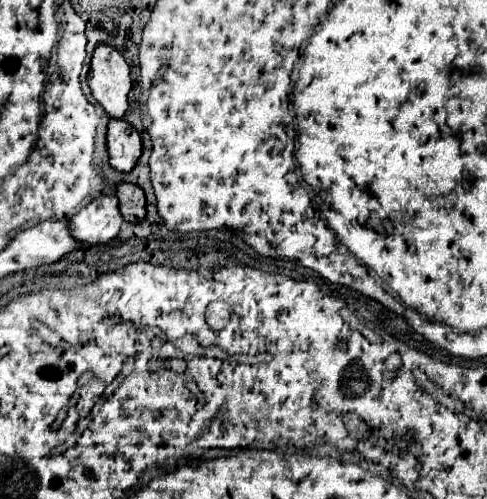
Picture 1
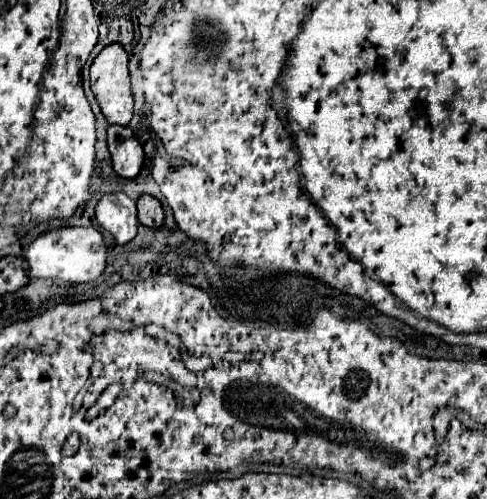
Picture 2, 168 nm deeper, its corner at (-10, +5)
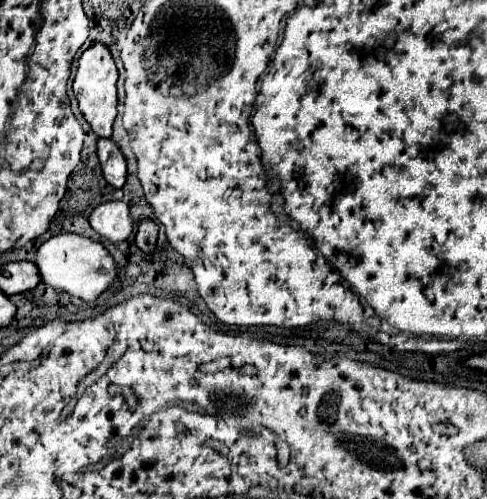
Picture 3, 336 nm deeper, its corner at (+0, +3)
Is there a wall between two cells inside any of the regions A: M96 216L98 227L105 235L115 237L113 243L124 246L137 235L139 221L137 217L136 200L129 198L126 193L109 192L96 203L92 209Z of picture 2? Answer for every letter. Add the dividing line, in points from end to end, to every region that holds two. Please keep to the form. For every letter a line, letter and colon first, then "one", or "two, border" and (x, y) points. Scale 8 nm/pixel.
A: one

